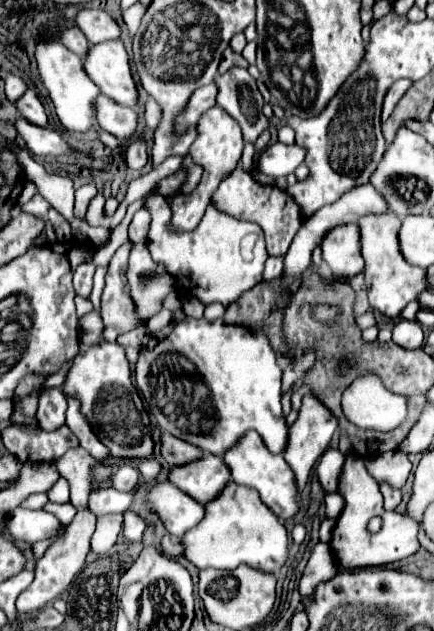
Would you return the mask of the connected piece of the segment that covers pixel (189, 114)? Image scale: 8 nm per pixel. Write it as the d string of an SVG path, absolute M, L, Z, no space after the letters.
M215 82L197 88L197 90L193 92L193 96L191 96L187 108L183 110L183 114L175 120L175 130L177 130L177 132L183 132L187 126L191 126L191 124L195 126L197 120L199 120L199 116L201 116L205 110L209 110L209 108L215 106L215 98L217 98L217 84L215 84Z

